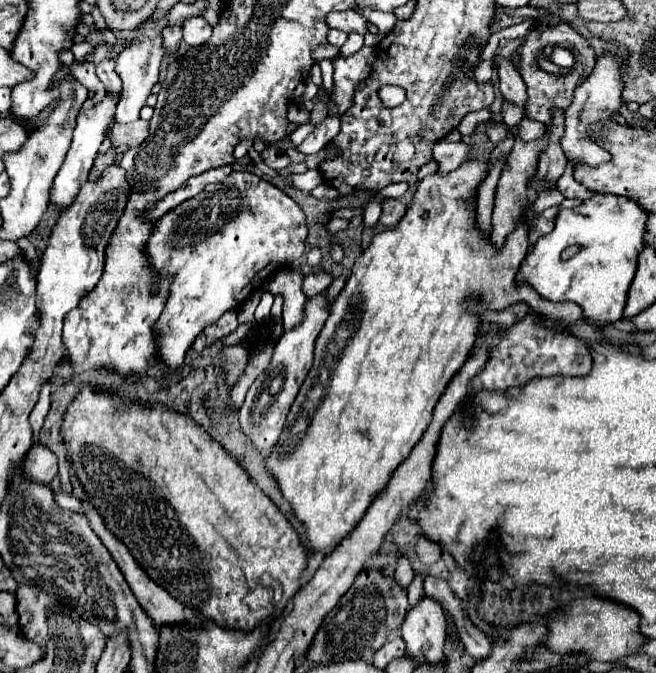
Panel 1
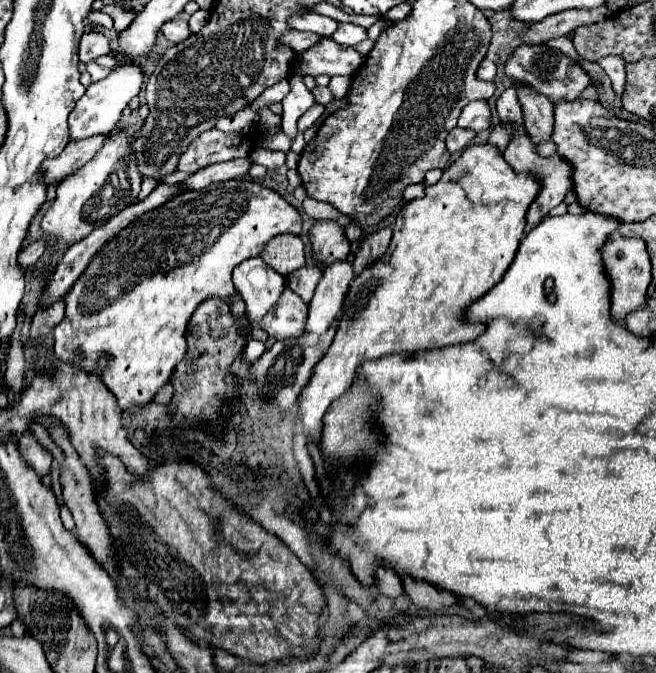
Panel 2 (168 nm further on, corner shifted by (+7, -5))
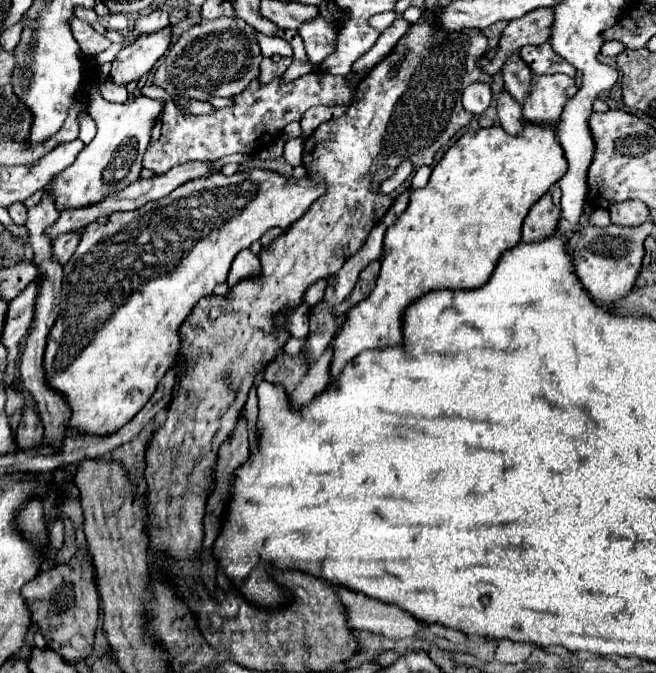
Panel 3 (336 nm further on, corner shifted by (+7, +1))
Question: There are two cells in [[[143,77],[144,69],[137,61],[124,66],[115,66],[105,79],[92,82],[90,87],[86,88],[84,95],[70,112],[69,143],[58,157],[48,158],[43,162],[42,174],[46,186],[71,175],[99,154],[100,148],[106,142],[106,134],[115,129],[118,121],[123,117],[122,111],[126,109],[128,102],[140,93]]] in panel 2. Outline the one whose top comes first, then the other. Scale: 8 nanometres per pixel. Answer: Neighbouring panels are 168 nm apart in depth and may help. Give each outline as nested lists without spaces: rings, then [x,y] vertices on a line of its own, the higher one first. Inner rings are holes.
[[[137,61],[124,66],[115,66],[105,79],[92,82],[70,112],[69,140],[91,138],[99,134],[106,135],[113,131],[123,117],[122,111],[126,109],[128,102],[140,93],[143,77],[144,69]]]
[[[93,135],[91,138],[69,140],[64,151],[56,158],[48,158],[43,162],[43,182],[46,186],[52,185],[71,175],[74,171],[83,167],[96,154],[99,154],[106,142],[106,135]]]

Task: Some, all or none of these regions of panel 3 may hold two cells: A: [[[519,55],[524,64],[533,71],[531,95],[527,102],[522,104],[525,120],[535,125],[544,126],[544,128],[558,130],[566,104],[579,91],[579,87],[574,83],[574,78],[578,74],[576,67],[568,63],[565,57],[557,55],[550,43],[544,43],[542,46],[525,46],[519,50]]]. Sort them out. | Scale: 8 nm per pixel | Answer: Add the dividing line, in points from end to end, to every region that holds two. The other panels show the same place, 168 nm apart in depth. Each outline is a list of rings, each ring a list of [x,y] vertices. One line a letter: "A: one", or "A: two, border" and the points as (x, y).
A: two, border (533, 74), (549, 75), (562, 73), (573, 78)

